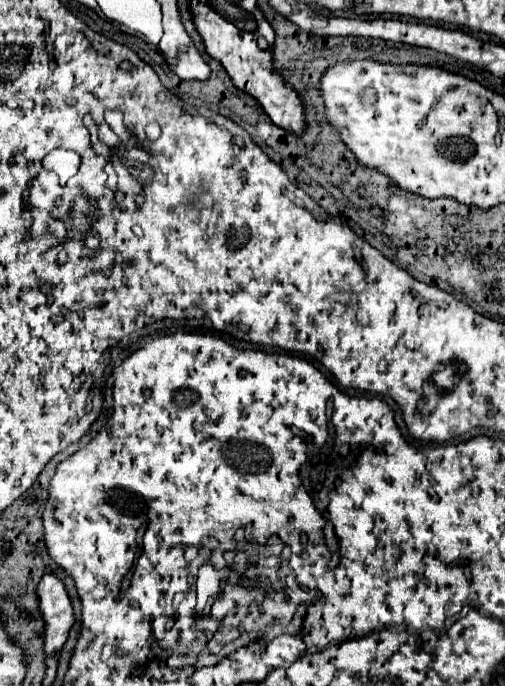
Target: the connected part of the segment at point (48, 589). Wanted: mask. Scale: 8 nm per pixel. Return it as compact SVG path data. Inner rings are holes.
M52 574L42 576L36 588L36 596L44 620L44 652L46 658L54 658L68 638L70 626L74 624L72 604L64 584Z

